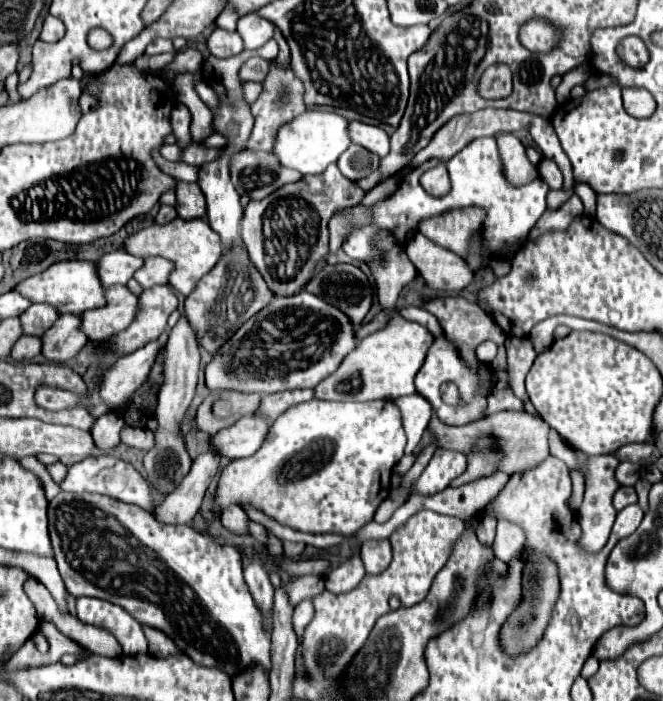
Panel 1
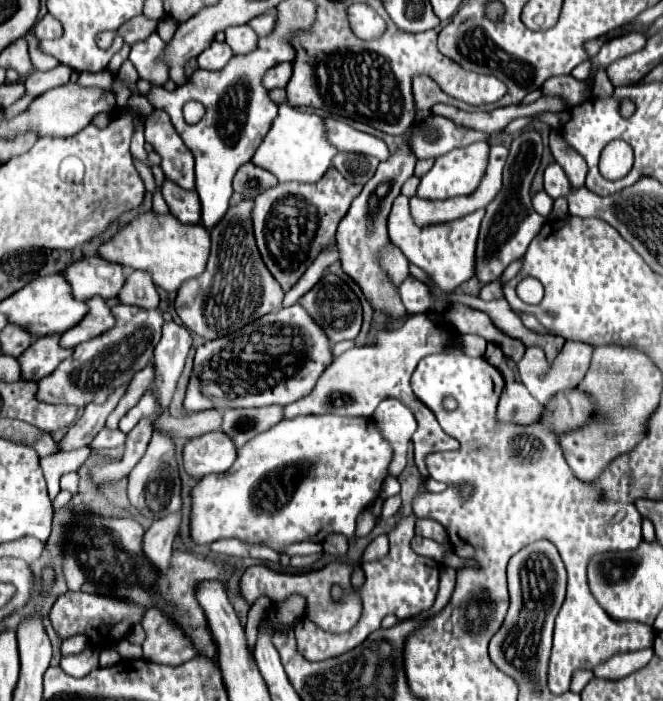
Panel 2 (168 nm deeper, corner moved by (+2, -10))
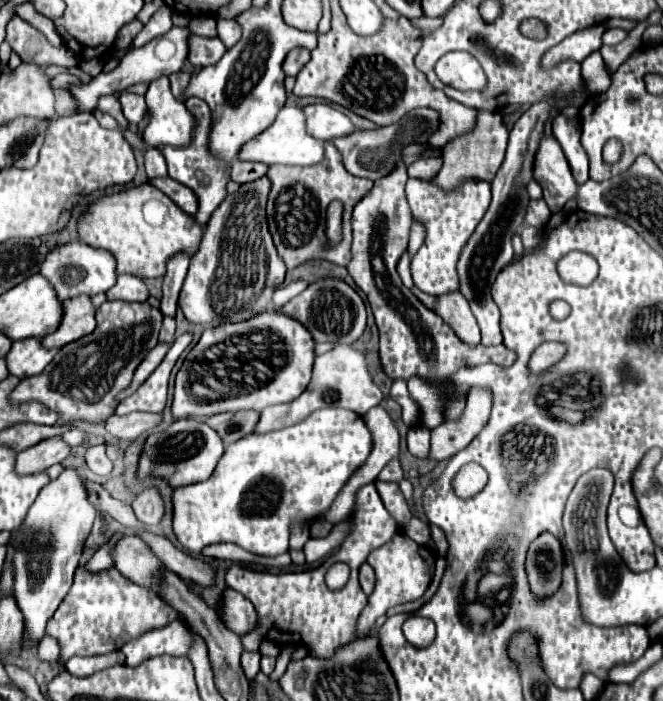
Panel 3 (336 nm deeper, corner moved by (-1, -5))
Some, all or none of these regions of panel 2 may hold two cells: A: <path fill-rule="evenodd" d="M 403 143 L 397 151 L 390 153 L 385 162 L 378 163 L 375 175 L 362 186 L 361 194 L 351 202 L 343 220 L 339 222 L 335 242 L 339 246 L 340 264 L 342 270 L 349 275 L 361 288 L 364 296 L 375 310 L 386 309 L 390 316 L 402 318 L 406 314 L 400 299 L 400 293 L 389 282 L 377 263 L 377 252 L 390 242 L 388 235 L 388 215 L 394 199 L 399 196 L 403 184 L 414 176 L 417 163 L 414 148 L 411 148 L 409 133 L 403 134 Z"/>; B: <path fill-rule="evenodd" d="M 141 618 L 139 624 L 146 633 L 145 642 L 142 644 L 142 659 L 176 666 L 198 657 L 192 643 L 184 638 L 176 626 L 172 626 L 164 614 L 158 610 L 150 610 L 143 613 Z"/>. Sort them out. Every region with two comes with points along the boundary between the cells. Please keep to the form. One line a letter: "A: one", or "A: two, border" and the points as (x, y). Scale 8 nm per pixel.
A: one
B: one

